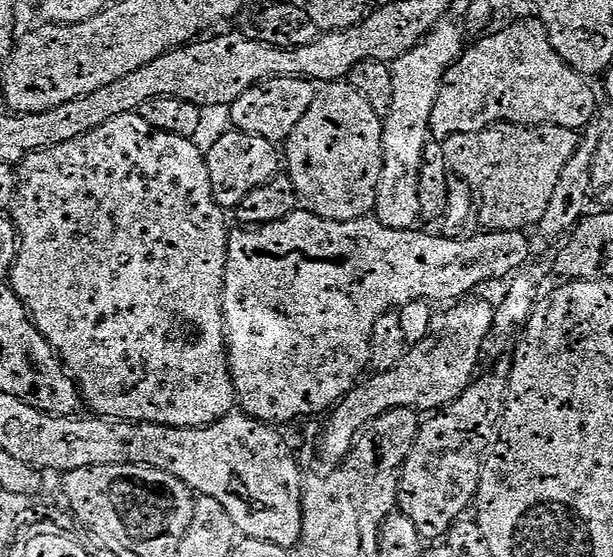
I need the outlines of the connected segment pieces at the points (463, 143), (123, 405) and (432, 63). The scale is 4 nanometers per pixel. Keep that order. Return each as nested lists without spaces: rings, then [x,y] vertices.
[[[492,124],[480,132],[447,136],[442,143],[449,173],[464,180],[478,201],[479,227],[490,232],[524,232],[531,224],[532,227],[539,225],[542,214],[546,214],[546,206],[554,194],[558,177],[580,145],[580,140],[581,133],[575,128],[553,124]]]
[[[127,112],[118,118],[110,118],[110,122],[102,122],[90,134],[82,134],[78,138],[70,138],[70,142],[62,142],[53,148],[47,148],[41,152],[31,152],[24,160],[21,160],[16,173],[16,193],[14,202],[10,209],[10,219],[16,225],[18,233],[18,247],[16,249],[16,261],[12,264],[12,275],[10,277],[10,287],[16,291],[18,298],[28,310],[36,324],[36,329],[50,342],[50,346],[55,350],[57,356],[64,361],[65,368],[68,369],[76,387],[80,389],[83,403],[93,408],[95,415],[100,418],[110,420],[130,420],[134,424],[161,424],[162,426],[178,426],[179,428],[201,428],[207,424],[213,424],[215,420],[221,420],[223,416],[229,415],[237,407],[236,391],[232,375],[228,369],[228,343],[224,337],[224,315],[222,314],[222,294],[224,293],[224,270],[226,268],[226,258],[228,257],[228,233],[230,225],[224,221],[225,209],[214,198],[212,187],[210,186],[210,170],[205,153],[194,144],[192,139],[180,137],[172,132],[163,132],[155,129],[146,122],[136,112]]]
[[[445,18],[424,35],[421,44],[406,50],[406,54],[390,65],[390,110],[382,120],[384,165],[374,209],[377,220],[390,229],[413,229],[419,221],[418,174],[424,147],[430,141],[430,114],[434,114],[434,102],[438,102],[442,78],[447,74],[448,67],[464,53],[465,47],[463,30],[452,18]]]

